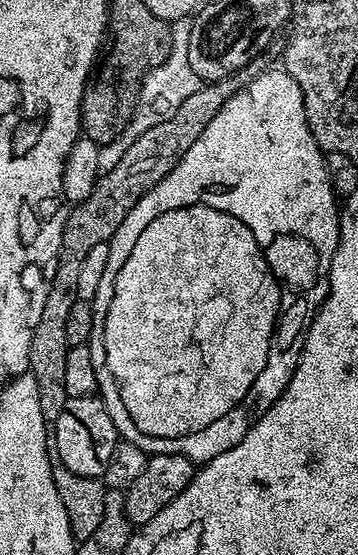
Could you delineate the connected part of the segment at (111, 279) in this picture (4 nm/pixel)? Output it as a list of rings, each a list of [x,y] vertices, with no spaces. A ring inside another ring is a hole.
[[[268,68],[267,72],[257,75],[255,81],[250,81],[245,89],[237,91],[230,97],[221,107],[221,111],[217,111],[217,115],[213,115],[213,119],[209,119],[209,127],[205,127],[205,131],[201,131],[201,139],[197,139],[197,143],[193,143],[193,147],[189,147],[189,151],[185,151],[185,155],[179,160],[177,167],[173,167],[173,171],[169,171],[169,175],[165,175],[165,179],[161,179],[161,183],[157,183],[157,187],[153,187],[148,193],[141,195],[141,199],[137,199],[137,203],[133,203],[129,215],[125,215],[124,221],[121,222],[121,227],[117,227],[117,231],[113,231],[111,240],[107,242],[109,259],[105,262],[105,271],[101,274],[97,295],[90,301],[93,311],[91,341],[95,342],[91,345],[93,371],[97,371],[98,396],[107,399],[112,396],[113,382],[105,359],[105,347],[99,342],[103,340],[105,315],[109,311],[113,287],[117,283],[117,274],[120,273],[121,267],[125,267],[125,259],[129,259],[129,254],[137,244],[137,235],[141,235],[141,231],[145,231],[145,227],[149,227],[149,223],[153,223],[153,219],[157,219],[157,215],[161,215],[165,211],[173,211],[190,205],[204,205],[213,207],[217,211],[225,211],[229,215],[233,215],[233,219],[241,219],[241,223],[245,223],[245,227],[249,227],[249,231],[253,231],[273,275],[279,281],[279,318],[275,320],[275,334],[271,340],[269,355],[265,359],[265,367],[261,371],[261,375],[257,375],[257,379],[253,379],[253,387],[249,387],[245,399],[241,399],[241,403],[236,409],[229,411],[229,415],[221,415],[221,419],[209,423],[209,427],[201,427],[201,431],[193,431],[193,435],[184,437],[145,435],[137,427],[137,423],[133,423],[133,419],[129,419],[129,411],[125,411],[122,407],[112,408],[111,418],[122,440],[141,447],[148,455],[180,453],[191,461],[202,463],[212,461],[214,457],[237,447],[237,443],[241,443],[241,439],[245,439],[245,435],[258,421],[260,415],[285,391],[299,362],[299,356],[303,350],[303,340],[307,338],[307,328],[310,327],[311,321],[327,297],[331,264],[339,242],[341,209],[338,204],[336,206],[335,204],[337,204],[337,198],[329,183],[326,156],[313,139],[313,135],[309,131],[309,123],[305,119],[305,103],[301,95],[301,87],[297,87],[294,79],[282,68]]]

